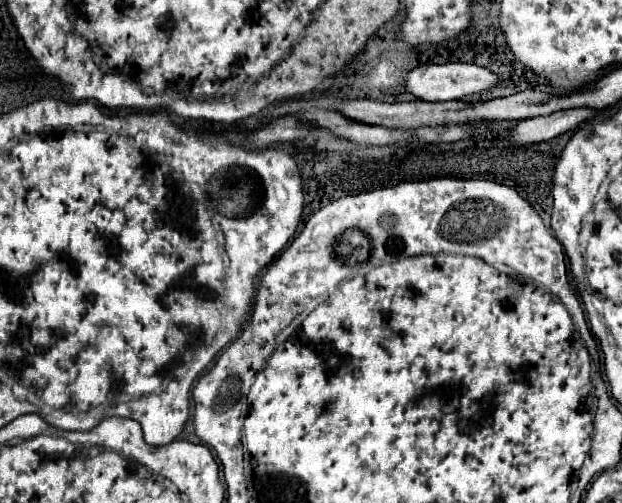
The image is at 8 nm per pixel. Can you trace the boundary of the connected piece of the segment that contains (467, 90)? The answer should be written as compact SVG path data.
M449 62L449 64L423 64L411 70L405 78L407 90L415 94L417 99L428 102L444 102L449 100L461 100L463 96L471 94L485 94L491 92L495 86L503 84L503 78L493 74L491 70L477 66L477 64L463 64L463 62Z

